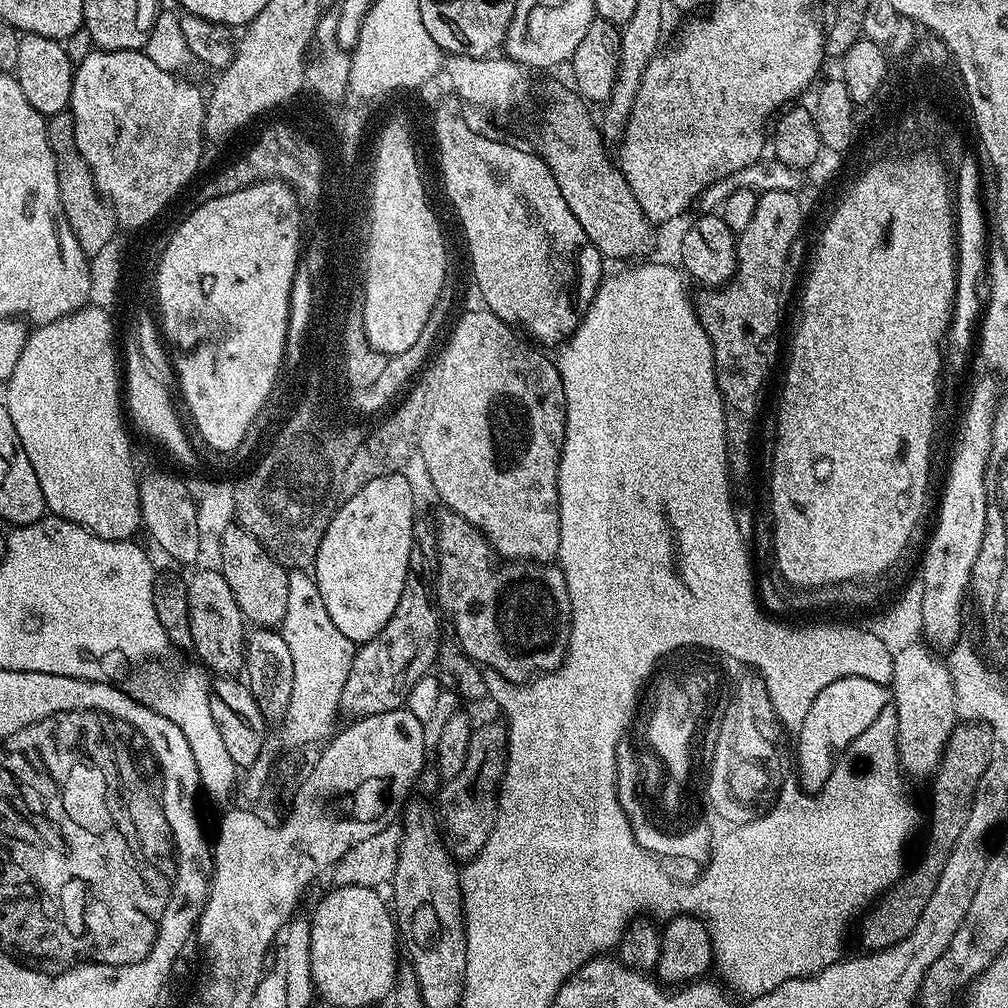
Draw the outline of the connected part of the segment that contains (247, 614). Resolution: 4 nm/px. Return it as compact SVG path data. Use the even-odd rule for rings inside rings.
M232 522L220 536L218 571L224 575L226 582L230 582L230 590L234 590L234 598L249 625L273 630L281 627L289 599L289 569L283 568L261 546L258 538L254 538L254 534L240 527L239 523Z

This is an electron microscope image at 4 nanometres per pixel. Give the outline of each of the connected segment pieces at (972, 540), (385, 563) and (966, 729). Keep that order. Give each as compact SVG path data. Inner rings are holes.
M980 384L972 392L972 397L968 400L968 409L964 412L964 425L960 428L960 437L956 440L956 449L952 452L952 465L948 468L948 481L942 484L942 493L939 496L938 509L942 512L940 518L940 527L930 532L933 537L933 541L930 544L931 552L928 552L927 563L925 564L924 577L927 589L923 591L922 599L922 636L925 641L933 649L945 650L951 649L954 644L961 639L960 627L964 624L964 596L966 600L966 589L971 585L972 582L972 571L974 570L974 562L978 558L978 550L982 546L982 534L986 530L986 486L984 485L984 471L988 465L988 454L990 452L990 438L992 437L992 415L996 413L996 405L998 403L998 395L996 396L996 388L992 384Z
M395 472L366 482L334 514L314 565L323 605L335 626L356 646L365 644L394 614L408 577L412 528L418 519L412 484Z
M960 722L955 725L945 744L939 767L930 780L932 813L928 816L928 849L924 852L924 860L918 861L916 869L909 876L907 873L897 880L894 890L885 891L863 913L859 921L860 944L864 947L861 949L883 950L894 946L910 935L920 921L926 902L930 902L930 894L934 894L934 886L938 886L942 866L946 866L946 858L950 858L950 850L954 850L954 842L958 842L958 834L962 834L966 818L970 818L970 806L976 797L978 782L982 774L986 774L988 763L994 759L992 735L993 729L983 722Z

